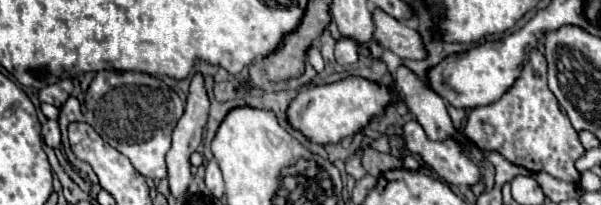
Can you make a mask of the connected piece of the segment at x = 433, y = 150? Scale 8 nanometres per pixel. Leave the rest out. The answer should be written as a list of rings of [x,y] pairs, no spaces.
[[[410,120],[404,124],[404,140],[408,150],[420,154],[422,160],[448,184],[474,186],[482,180],[480,166],[462,152],[462,146],[452,136],[438,142],[428,140],[418,120]]]

